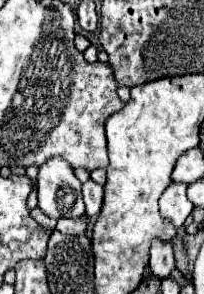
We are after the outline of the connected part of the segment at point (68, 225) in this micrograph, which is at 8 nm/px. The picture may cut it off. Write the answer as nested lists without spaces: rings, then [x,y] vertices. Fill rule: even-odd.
[[[86,215],[84,217],[80,217],[80,219],[60,219],[58,221],[58,225],[56,225],[56,229],[60,231],[60,233],[66,233],[66,235],[72,236],[80,236],[84,231],[86,231]]]

